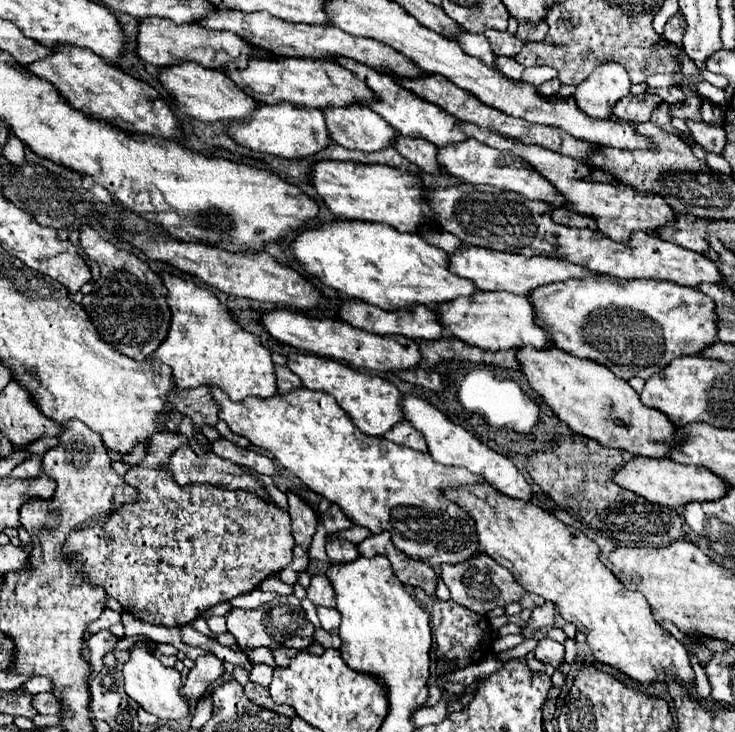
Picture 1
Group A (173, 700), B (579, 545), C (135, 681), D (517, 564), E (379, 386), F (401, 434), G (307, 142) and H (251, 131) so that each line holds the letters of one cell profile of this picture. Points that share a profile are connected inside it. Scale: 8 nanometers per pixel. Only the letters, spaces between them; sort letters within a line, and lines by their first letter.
A C
B D
E
F
G H

